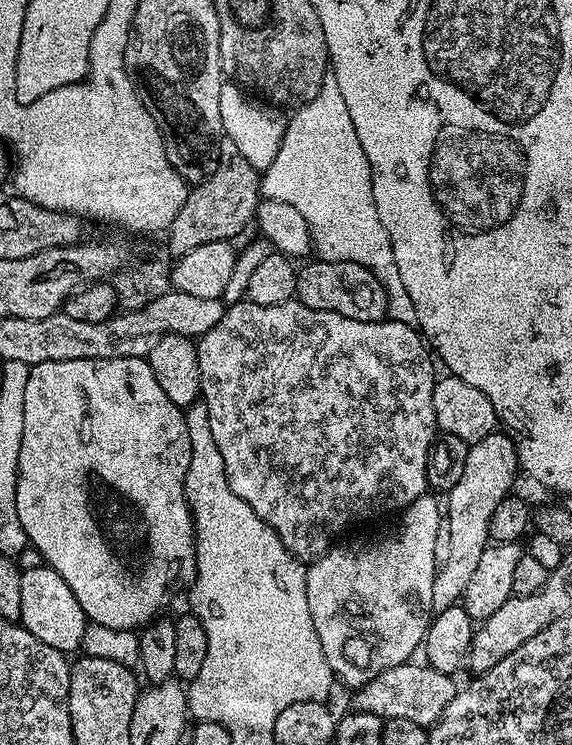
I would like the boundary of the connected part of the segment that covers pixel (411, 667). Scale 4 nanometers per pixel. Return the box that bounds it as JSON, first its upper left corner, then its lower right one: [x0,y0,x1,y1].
[354,662,458,729]

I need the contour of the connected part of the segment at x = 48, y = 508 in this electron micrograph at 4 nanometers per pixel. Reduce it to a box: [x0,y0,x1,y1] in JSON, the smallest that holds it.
[17,358,196,632]

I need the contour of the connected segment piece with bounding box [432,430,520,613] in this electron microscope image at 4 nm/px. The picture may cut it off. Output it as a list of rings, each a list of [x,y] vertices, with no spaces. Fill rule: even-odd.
[[[497,430],[486,438],[469,445],[462,478],[446,493],[446,522],[450,526],[450,554],[437,567],[432,595],[433,613],[446,610],[464,595],[464,587],[470,583],[478,561],[490,543],[490,518],[498,502],[513,491],[512,483],[518,476],[519,460],[516,443],[511,435]],[[448,500],[448,504],[447,504]]]

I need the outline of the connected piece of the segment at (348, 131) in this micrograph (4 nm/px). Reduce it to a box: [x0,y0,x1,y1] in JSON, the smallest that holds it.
[261,70,418,325]

